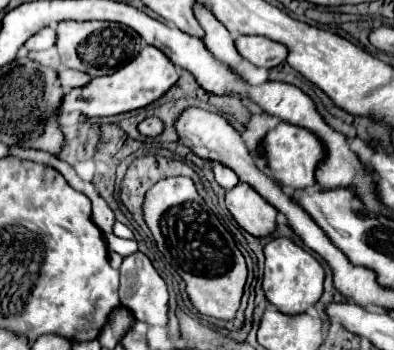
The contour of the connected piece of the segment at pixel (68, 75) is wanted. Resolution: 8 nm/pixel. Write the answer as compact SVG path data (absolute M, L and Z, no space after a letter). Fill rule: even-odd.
M60 68L58 76L60 76L60 84L66 92L74 90L76 86L86 86L90 82L90 74L82 74L78 70L62 70Z

